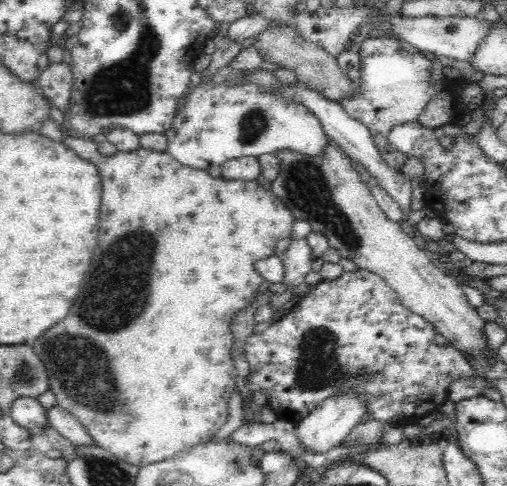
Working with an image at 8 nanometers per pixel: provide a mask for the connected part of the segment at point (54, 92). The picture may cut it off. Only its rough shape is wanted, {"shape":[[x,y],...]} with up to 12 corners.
{"shape":[[52,64],[38,78],[40,92],[64,113],[73,84],[70,65]]}

